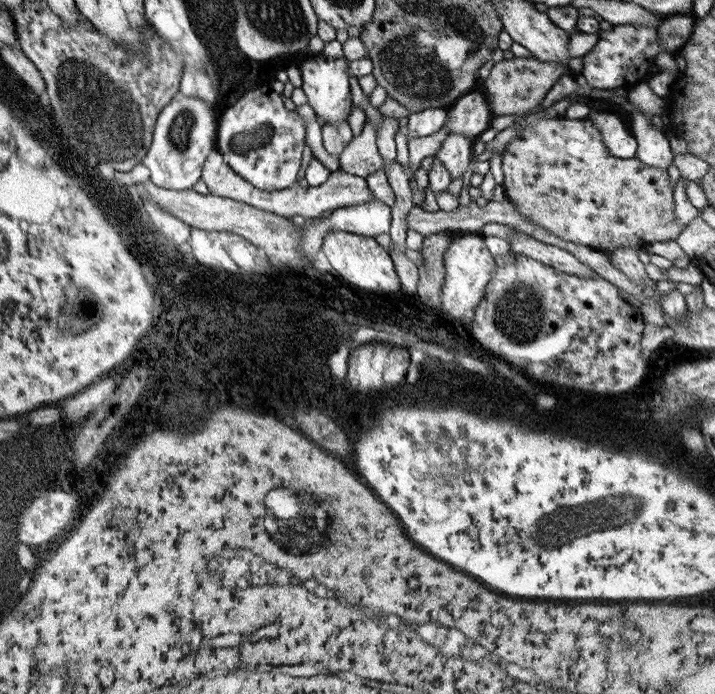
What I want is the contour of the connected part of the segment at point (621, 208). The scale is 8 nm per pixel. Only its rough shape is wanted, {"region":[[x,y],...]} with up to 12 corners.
{"region":[[507,56],[480,88],[516,114],[501,155],[526,220],[610,254],[676,240],[669,173],[549,118],[559,62]]}

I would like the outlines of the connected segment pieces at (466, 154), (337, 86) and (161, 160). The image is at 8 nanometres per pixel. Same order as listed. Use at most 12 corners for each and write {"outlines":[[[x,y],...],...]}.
{"outlines":[[[450,133],[436,158],[451,174],[463,178],[471,164],[474,139]],[[311,55],[302,90],[322,122],[347,123],[354,108],[349,60]],[[176,94],[141,163],[168,190],[201,179],[218,113]]]}

